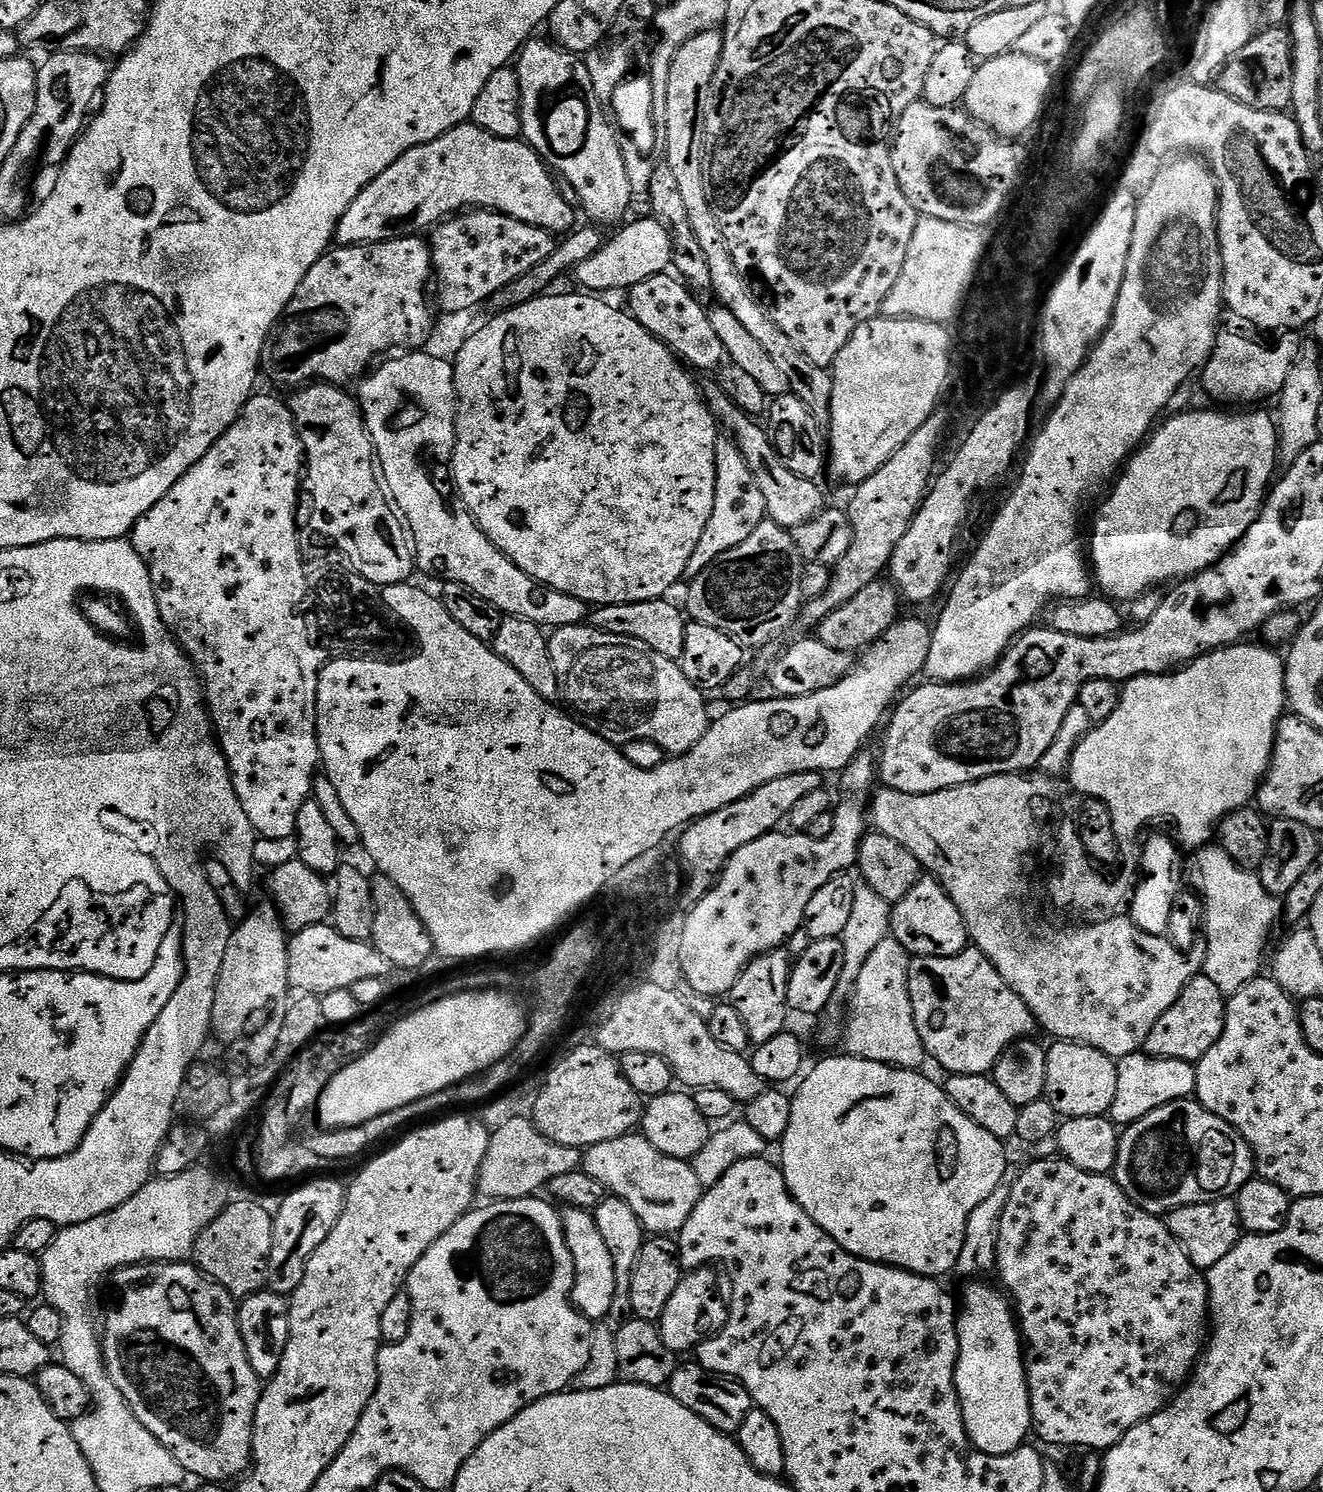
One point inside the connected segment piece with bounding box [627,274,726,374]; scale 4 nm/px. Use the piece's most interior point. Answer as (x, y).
(663, 305)

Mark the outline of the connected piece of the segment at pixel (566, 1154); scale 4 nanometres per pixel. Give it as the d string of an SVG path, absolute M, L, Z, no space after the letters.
M528 1116L510 1118L506 1126L495 1129L488 1137L486 1158L482 1160L480 1177L476 1186L485 1201L517 1200L537 1193L561 1174L577 1171L582 1164L582 1152L579 1148L562 1146L550 1142L536 1128Z

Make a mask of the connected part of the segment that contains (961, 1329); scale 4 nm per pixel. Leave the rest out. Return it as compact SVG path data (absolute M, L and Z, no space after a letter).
M972 1282L956 1318L960 1353L956 1363L956 1393L968 1439L979 1452L1005 1456L1018 1450L1032 1432L1026 1345L1020 1335L1014 1305L999 1287Z

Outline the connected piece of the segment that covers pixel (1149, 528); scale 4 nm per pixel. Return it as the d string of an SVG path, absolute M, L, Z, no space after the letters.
M1244 410L1241 411L1244 412L1241 416L1227 416L1224 413L1227 411L1218 411L1222 412L1180 412L1177 416L1170 417L1171 415L1169 415L1149 435L1148 439L1129 456L1128 463L1123 465L1122 471L1115 477L1110 491L1103 497L1103 499L1105 498L1104 505L1097 510L1096 521L1092 524L1090 572L1094 577L1095 587L1097 584L1104 591L1101 593L1107 599L1113 602L1121 602L1120 600L1131 602L1144 595L1145 592L1159 589L1159 584L1169 583L1168 585L1171 585L1173 582L1187 580L1189 576L1196 576L1199 572L1204 572L1208 568L1215 568L1220 563L1220 559L1247 534L1250 526L1254 526L1254 522L1260 517L1260 512L1264 509L1264 503L1270 493L1270 485L1277 475L1276 460L1278 461L1278 449L1280 446L1277 421L1273 417L1271 420L1264 412L1248 412L1252 410Z

